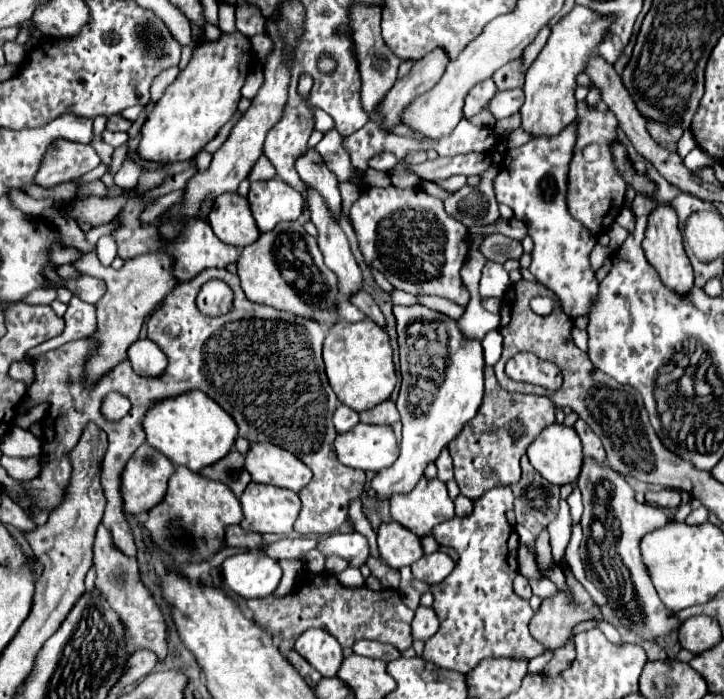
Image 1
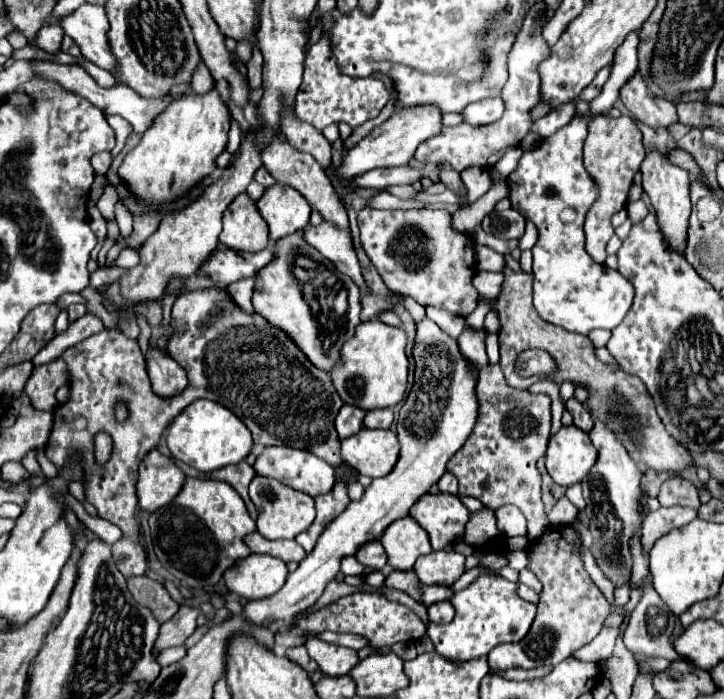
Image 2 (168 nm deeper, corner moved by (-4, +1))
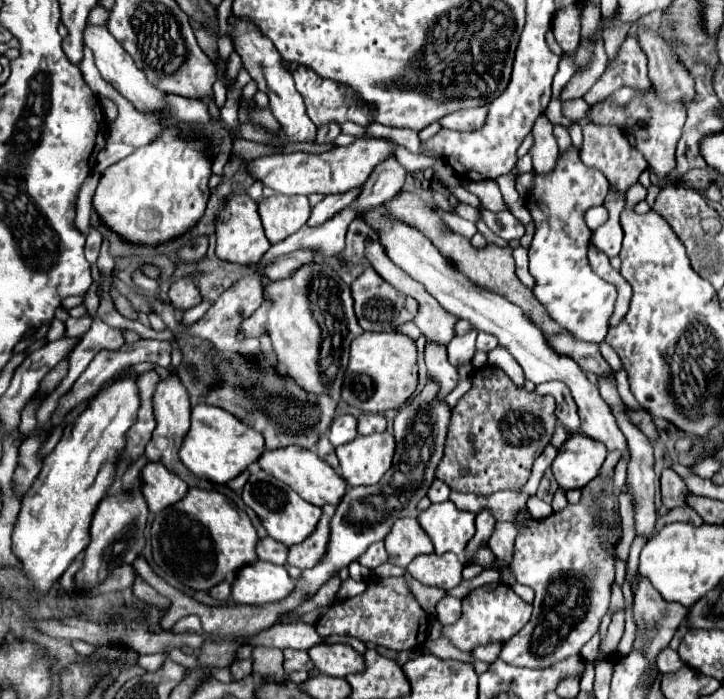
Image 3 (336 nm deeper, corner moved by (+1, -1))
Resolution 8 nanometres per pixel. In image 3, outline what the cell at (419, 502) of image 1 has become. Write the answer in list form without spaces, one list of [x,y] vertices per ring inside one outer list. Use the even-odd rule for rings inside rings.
[[[446,501],[446,503],[436,503],[436,505],[430,505],[426,511],[422,511],[418,515],[418,521],[422,525],[422,529],[430,535],[432,543],[434,543],[434,549],[436,549],[436,555],[442,555],[442,553],[456,553],[460,555],[466,547],[466,543],[474,537],[476,529],[474,529],[474,513],[468,513],[468,511],[460,511],[454,507],[452,501]]]

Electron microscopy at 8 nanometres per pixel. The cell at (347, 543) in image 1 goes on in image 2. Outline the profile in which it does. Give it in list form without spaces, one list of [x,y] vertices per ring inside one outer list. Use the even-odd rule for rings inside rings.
[[[373,539],[373,541],[367,541],[365,545],[361,545],[355,553],[355,559],[365,565],[365,567],[373,567],[373,569],[383,569],[385,563],[387,563],[387,557],[385,557],[385,549],[381,545],[381,541]]]

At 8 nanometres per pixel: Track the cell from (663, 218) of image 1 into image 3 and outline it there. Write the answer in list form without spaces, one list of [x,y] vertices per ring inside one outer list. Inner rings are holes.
[[[620,87],[602,103],[592,105],[586,113],[586,119],[594,125],[616,125],[622,131],[626,131],[630,143],[646,157],[648,167],[656,171],[660,177],[668,175],[676,167],[674,153],[686,121],[686,103],[682,101],[664,103],[658,99],[654,87],[650,87],[648,91],[638,91],[634,87]]]

